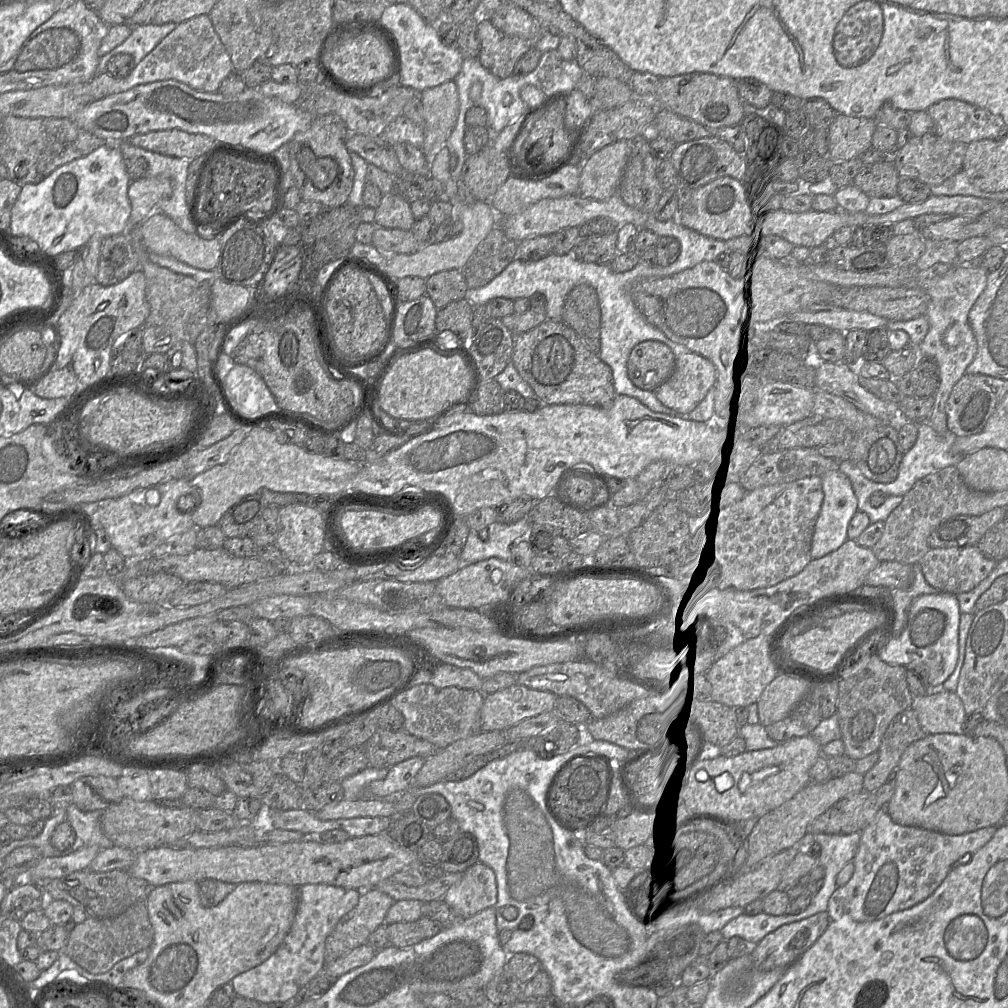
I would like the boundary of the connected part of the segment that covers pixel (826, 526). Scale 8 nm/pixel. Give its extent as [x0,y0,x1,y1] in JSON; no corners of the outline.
[811,469,858,560]

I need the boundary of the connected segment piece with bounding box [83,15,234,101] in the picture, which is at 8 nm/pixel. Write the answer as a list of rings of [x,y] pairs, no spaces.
[[[200,15],[177,24],[176,28],[162,39],[158,45],[135,66],[128,76],[114,78],[107,73],[96,74],[91,81],[84,84],[83,94],[89,95],[91,101],[97,101],[106,96],[130,90],[138,85],[170,79],[187,84],[195,90],[217,92],[221,82],[233,71],[230,56],[215,32],[212,21],[208,15]]]

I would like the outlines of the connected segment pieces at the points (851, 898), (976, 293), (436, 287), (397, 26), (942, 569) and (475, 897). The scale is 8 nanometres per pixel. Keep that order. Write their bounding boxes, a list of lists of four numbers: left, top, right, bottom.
[[829,809,998,922],[918,263,988,436],[425,270,469,309],[377,3,464,92],[918,546,997,594],[444,861,497,919]]

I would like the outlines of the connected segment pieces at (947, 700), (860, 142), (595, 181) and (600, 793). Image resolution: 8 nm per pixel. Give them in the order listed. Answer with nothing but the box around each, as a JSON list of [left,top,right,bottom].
[[912,687,966,734],[827,113,876,161],[578,140,631,201],[547,752,610,832]]

